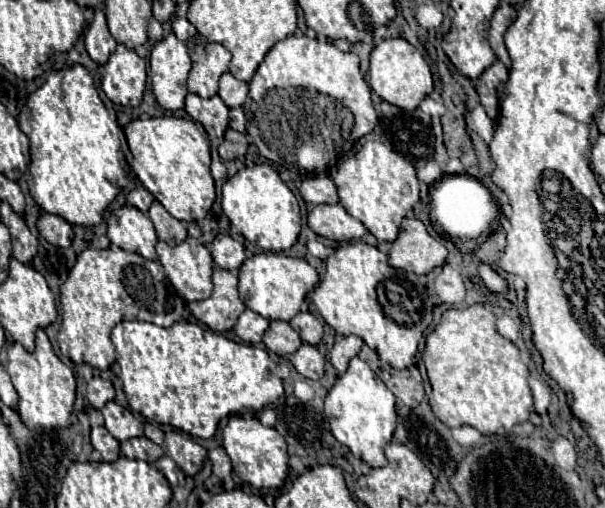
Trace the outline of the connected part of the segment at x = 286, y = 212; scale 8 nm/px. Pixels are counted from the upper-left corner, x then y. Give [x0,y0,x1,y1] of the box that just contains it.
[222,165,300,251]

